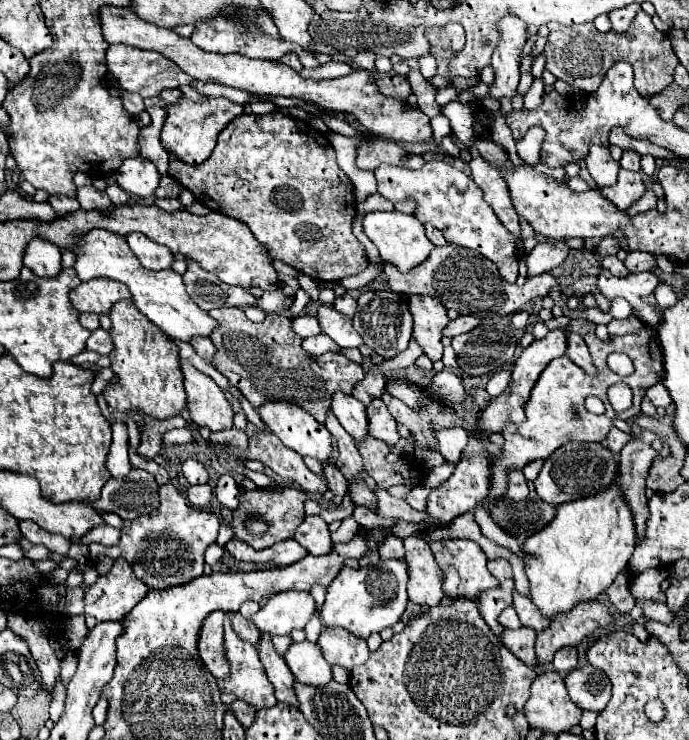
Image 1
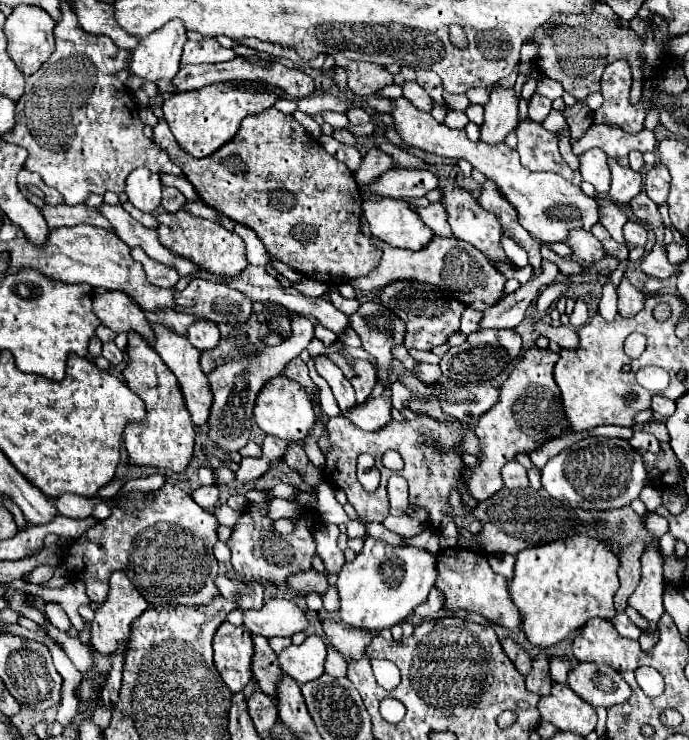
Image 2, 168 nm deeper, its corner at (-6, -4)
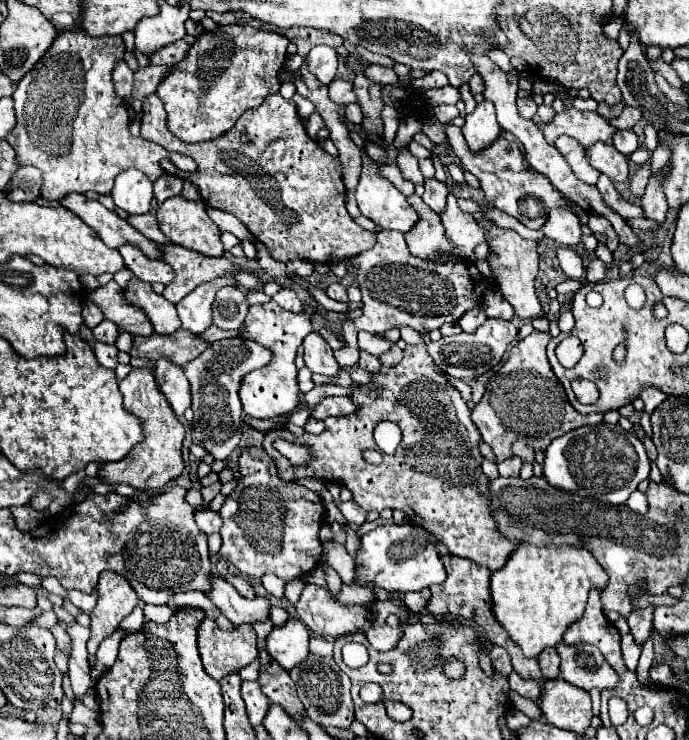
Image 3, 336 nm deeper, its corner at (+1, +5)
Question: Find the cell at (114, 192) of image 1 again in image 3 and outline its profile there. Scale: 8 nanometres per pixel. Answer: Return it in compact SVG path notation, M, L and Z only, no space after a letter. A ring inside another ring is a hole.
M150 213L130 215L130 217L128 217L128 223L130 223L134 229L138 229L144 237L148 237L150 241L156 241L156 243L172 243L172 241L168 241L168 237L164 237L164 233L158 229L156 217L150 215Z

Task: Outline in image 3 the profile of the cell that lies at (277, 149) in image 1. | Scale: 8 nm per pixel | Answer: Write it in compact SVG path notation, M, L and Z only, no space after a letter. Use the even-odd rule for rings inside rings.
M156 93L152 97L146 97L142 101L142 119L140 119L140 135L146 141L160 143L166 151L178 151L184 155L190 155L198 163L196 173L184 173L176 169L168 159L164 159L160 165L166 173L178 175L184 181L190 181L198 187L202 201L208 207L232 213L238 217L248 231L260 239L270 255L278 261L294 261L294 259L306 259L306 261L320 261L320 263L334 263L340 259L356 257L362 251L368 251L376 245L376 233L366 231L360 225L354 223L354 219L346 211L346 187L342 183L342 167L336 155L326 153L318 141L310 139L304 121L300 119L296 111L296 103L292 99L284 99L280 95L270 95L264 99L264 103L258 109L246 111L236 125L212 139L202 143L184 143L178 137L174 137L166 125L166 111L162 101Z

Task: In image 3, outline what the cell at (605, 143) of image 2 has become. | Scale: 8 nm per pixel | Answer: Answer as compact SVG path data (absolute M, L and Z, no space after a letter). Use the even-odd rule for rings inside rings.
M574 107L554 115L554 119L548 123L538 123L538 127L542 129L548 143L554 143L560 135L568 135L568 137L574 137L576 141L580 141L584 147L590 147L596 141L612 143L612 135L616 131L598 113L578 111Z

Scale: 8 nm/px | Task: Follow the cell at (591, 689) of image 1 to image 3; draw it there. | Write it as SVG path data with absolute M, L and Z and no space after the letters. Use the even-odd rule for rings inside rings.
M560 643L556 649L558 649L558 655L562 659L562 663L560 663L560 677L564 681L568 681L568 683L572 683L572 685L576 685L580 689L586 689L586 691L590 691L594 687L608 689L608 687L616 687L618 685L616 671L606 663L606 659L602 657L602 653L596 647L592 647L592 645L564 645L564 643Z

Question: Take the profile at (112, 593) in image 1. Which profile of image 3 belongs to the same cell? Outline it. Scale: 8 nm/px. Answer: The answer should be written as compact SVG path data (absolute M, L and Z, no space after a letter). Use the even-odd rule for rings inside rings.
M104 571L98 579L98 603L94 607L94 611L90 613L90 631L92 631L92 637L88 641L88 659L92 663L92 659L96 657L96 651L98 651L98 645L118 629L120 621L138 605L138 597L136 597L136 591L128 585L128 581L124 577L120 577L118 573L114 571Z

